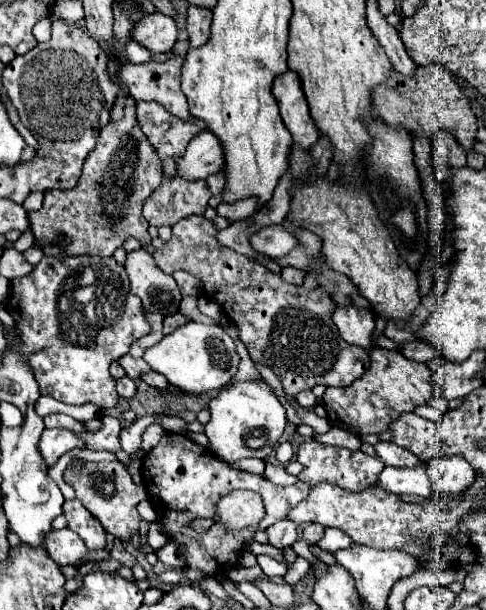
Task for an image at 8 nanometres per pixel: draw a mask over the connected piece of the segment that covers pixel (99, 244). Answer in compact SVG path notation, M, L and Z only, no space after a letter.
M121 88L111 110L111 120L101 128L97 146L87 156L77 186L71 190L47 190L43 206L29 212L31 232L35 236L33 246L55 246L59 240L67 240L63 248L69 256L91 254L103 258L113 256L127 238L137 238L147 246L151 236L147 234L149 224L141 214L141 206L159 182L161 162L137 124L135 100Z

